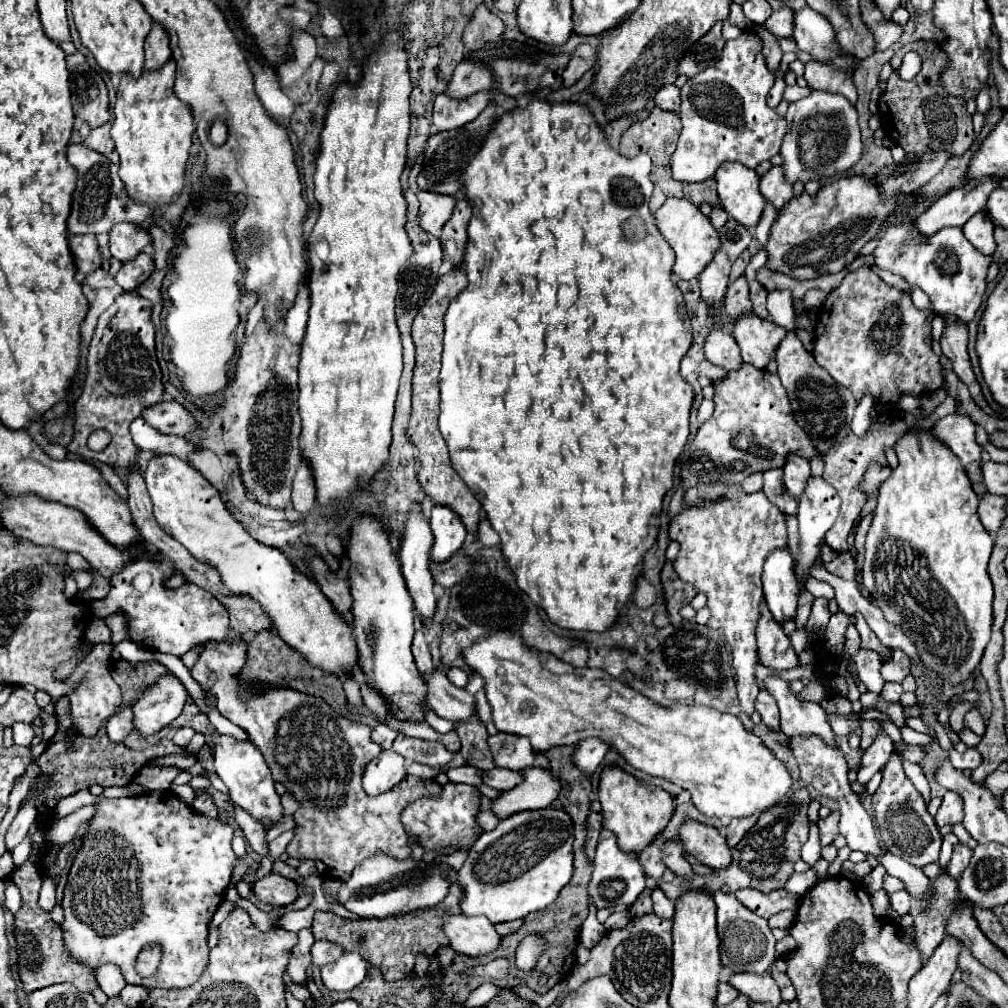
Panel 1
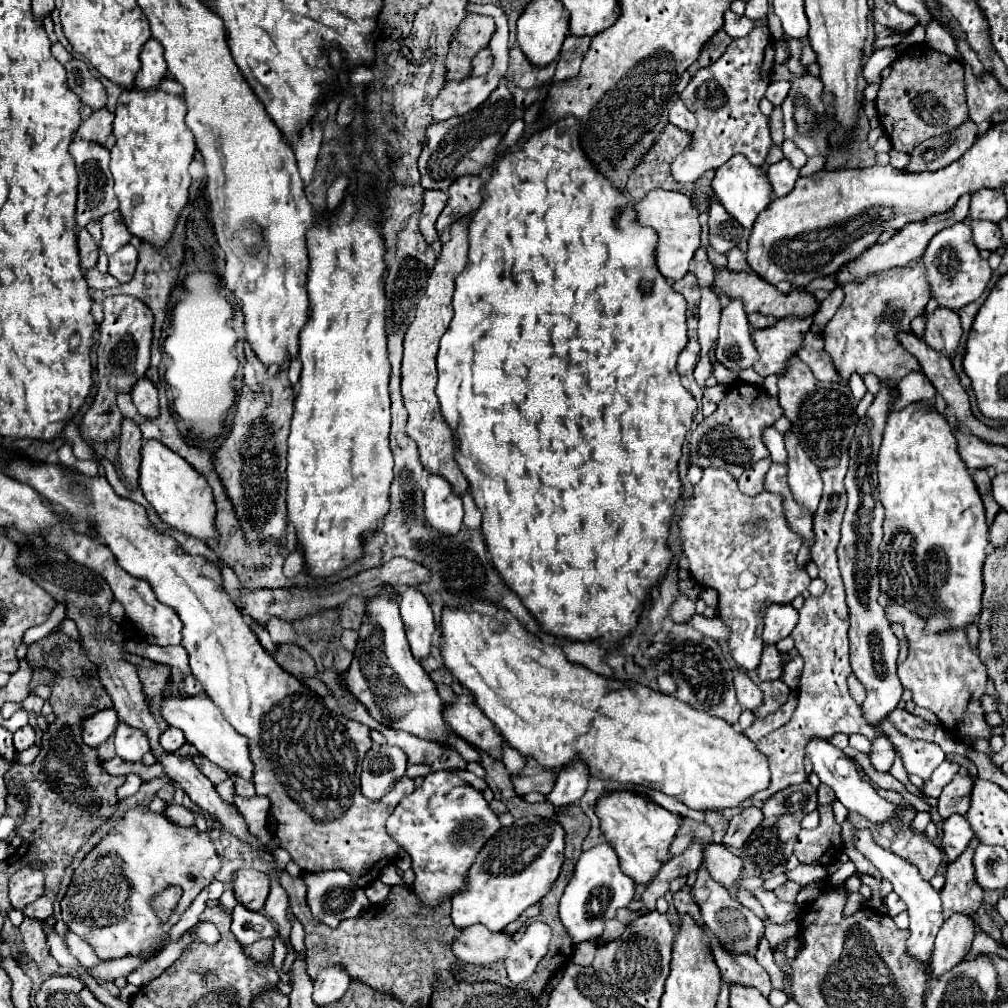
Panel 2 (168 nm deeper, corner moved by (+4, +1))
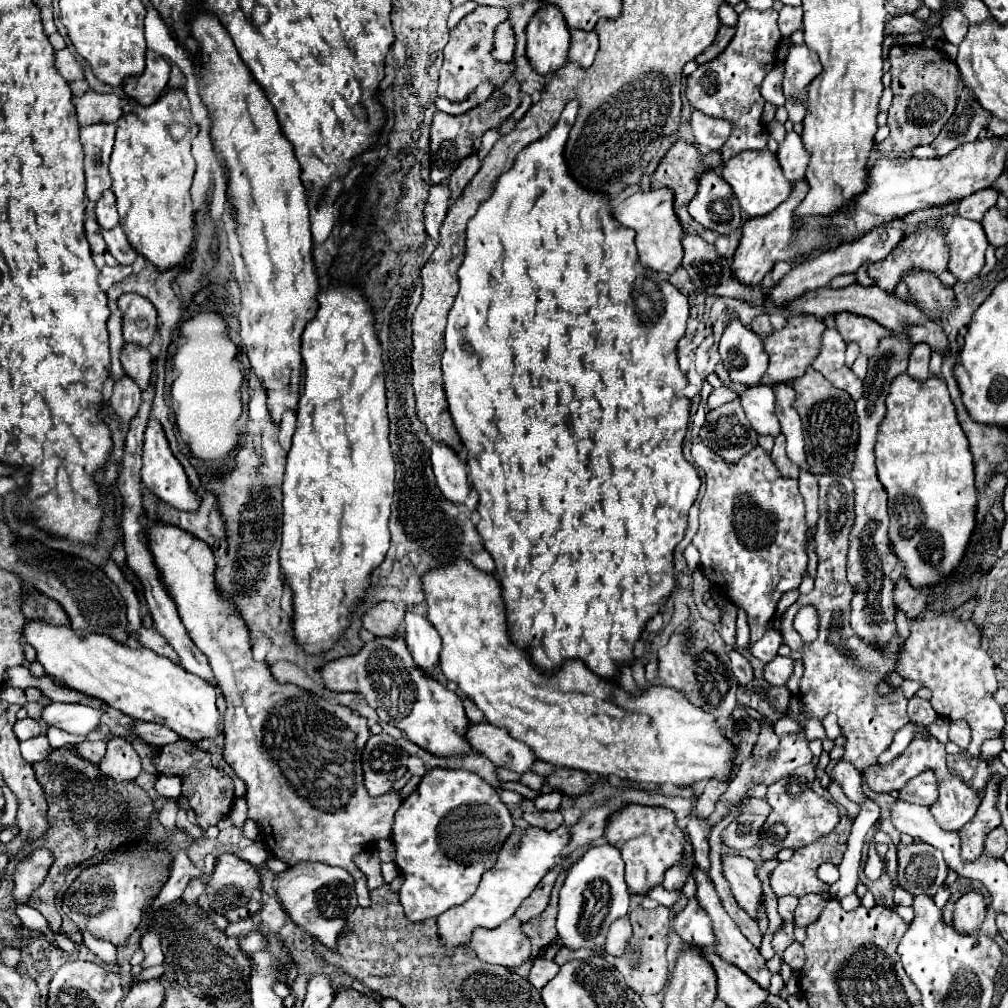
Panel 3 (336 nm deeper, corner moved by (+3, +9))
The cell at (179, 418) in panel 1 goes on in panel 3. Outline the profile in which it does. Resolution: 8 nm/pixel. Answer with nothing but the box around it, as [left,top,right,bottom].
[121,342,153,390]

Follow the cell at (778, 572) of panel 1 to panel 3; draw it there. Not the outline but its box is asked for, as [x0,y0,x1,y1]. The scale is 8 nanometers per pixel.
[749,630,781,664]

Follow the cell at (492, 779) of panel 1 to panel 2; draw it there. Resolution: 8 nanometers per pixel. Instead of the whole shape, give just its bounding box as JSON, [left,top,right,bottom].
[512,764,556,796]

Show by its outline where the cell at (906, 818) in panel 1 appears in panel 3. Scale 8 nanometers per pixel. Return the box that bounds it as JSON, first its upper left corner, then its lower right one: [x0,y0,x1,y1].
[897,842,945,896]

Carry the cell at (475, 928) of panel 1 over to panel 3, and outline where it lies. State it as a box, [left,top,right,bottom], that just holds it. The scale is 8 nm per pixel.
[471,917,531,968]

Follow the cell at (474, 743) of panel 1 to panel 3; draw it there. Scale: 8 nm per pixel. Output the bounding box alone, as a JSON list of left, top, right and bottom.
[521,800,563,832]

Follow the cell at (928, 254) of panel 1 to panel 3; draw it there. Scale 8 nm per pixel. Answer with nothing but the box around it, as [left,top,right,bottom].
[947,216,989,282]

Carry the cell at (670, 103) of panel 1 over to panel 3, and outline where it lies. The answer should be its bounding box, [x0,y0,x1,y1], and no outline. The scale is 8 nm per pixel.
[691,110,731,150]

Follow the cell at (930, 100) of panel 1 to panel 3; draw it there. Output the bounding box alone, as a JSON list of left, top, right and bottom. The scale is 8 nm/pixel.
[877,46,961,152]

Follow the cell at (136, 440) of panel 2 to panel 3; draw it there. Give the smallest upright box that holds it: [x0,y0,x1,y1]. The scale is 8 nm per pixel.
[109,376,141,424]

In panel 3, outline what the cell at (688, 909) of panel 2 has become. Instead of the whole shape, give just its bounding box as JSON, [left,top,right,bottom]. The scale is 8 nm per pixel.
[673,900,715,946]

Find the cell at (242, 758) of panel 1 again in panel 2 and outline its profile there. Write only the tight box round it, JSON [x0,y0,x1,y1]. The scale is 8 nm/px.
[160,698,254,780]

